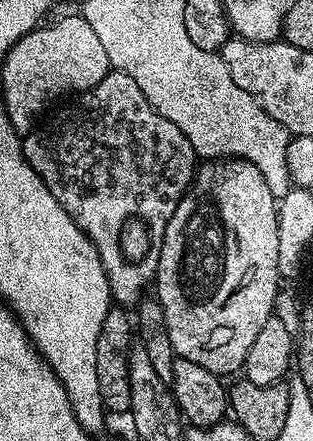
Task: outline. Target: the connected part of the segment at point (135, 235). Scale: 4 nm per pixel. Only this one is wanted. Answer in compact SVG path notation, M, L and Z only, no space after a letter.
M111 71L95 88L89 89L86 93L82 93L76 99L70 101L73 102L54 121L47 122L48 120L46 120L32 133L24 134L21 143L21 154L27 159L27 163L31 163L31 167L39 175L39 179L43 179L43 183L47 183L47 191L51 191L51 195L55 195L59 207L63 207L63 211L67 211L67 215L71 215L71 219L75 219L77 226L91 239L95 251L99 251L103 271L109 280L109 291L112 300L118 306L133 307L146 296L145 288L148 285L150 288L154 284L157 268L159 267L159 255L163 247L165 228L175 211L175 207L183 199L183 195L189 190L197 175L199 168L197 150L193 148L193 144L187 139L187 135L183 135L183 131L179 131L179 127L175 127L175 123L171 123L171 119L163 119L163 115L159 115L155 111L155 107L151 107L151 103L147 103L143 91L139 91L138 85L135 84L135 79L131 79L131 75L126 73Z

